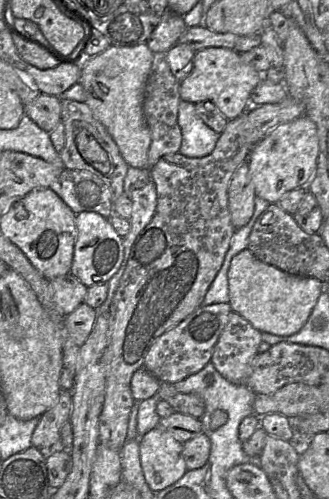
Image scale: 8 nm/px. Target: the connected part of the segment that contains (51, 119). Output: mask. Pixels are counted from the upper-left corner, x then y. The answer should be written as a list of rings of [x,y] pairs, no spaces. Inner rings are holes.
[[[40,93],[33,101],[24,105],[25,114],[42,130],[51,133],[61,121],[59,96]]]

